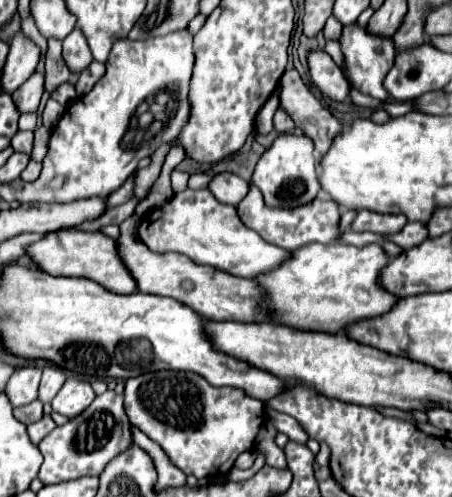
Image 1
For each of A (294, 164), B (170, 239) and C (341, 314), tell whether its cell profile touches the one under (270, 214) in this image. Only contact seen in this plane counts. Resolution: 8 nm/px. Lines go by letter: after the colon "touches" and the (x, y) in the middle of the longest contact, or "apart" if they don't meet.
A: touches (278, 206)
B: touches (258, 233)
C: touches (314, 242)

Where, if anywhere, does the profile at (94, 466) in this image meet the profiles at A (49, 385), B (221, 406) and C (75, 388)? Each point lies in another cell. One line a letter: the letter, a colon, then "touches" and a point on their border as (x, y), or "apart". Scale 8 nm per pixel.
A: apart
B: touches (124, 410)
C: touches (84, 410)

